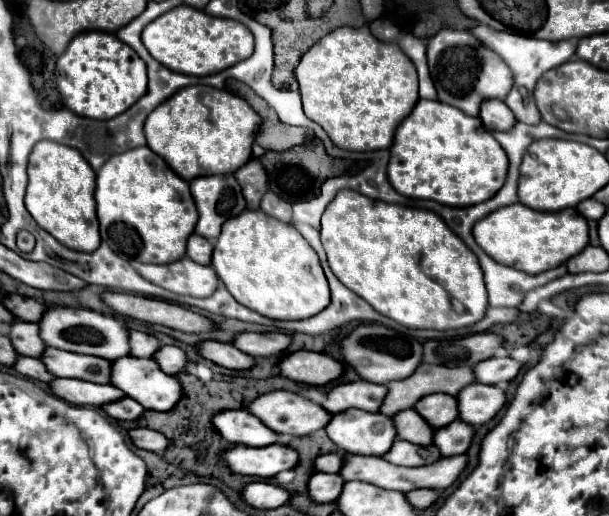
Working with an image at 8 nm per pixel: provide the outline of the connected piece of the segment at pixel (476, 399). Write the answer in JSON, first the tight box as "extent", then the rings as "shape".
{"extent":[456,383,506,425],"shape":[[[472,383],[456,395],[456,401],[460,421],[470,425],[482,425],[502,409],[502,405],[506,403],[506,395],[494,385]]]}

